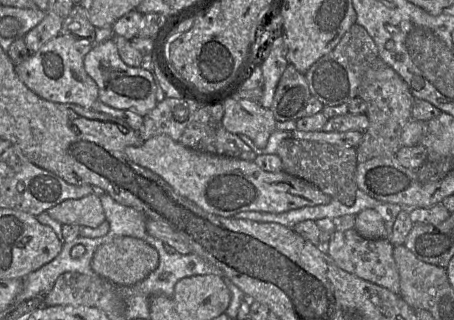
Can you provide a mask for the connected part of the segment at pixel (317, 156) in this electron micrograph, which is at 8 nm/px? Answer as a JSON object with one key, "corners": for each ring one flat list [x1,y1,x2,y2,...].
{"corners":[[288,138,280,143,276,155,280,157,286,173,313,184,346,206,354,204,358,189,355,180,358,164,356,148]]}

